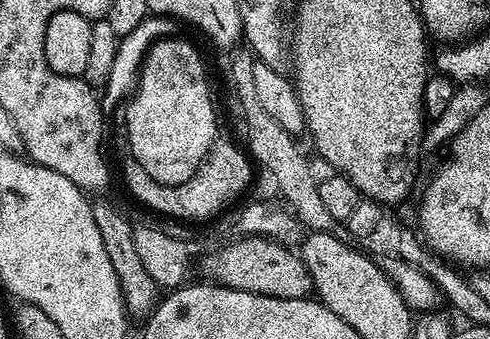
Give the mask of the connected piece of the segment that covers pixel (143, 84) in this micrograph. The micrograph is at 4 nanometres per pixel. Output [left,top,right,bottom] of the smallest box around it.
[125,40,217,185]

